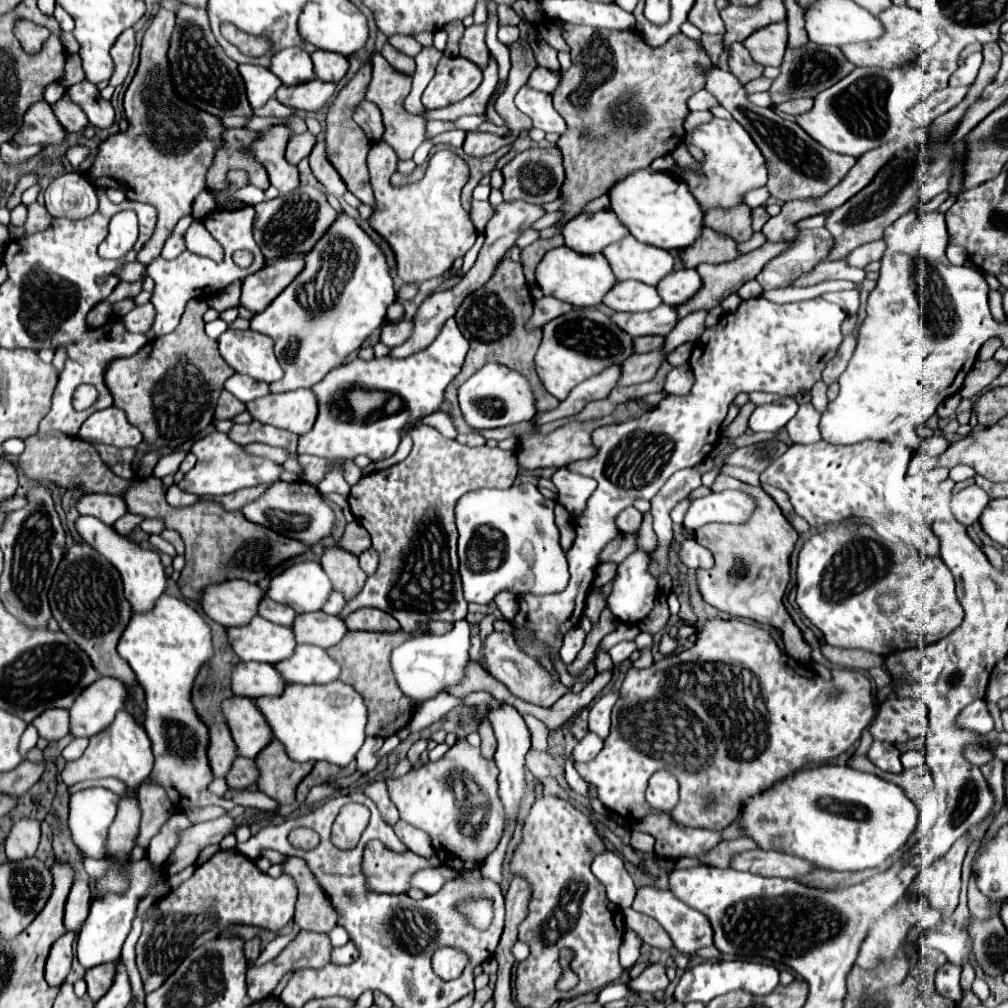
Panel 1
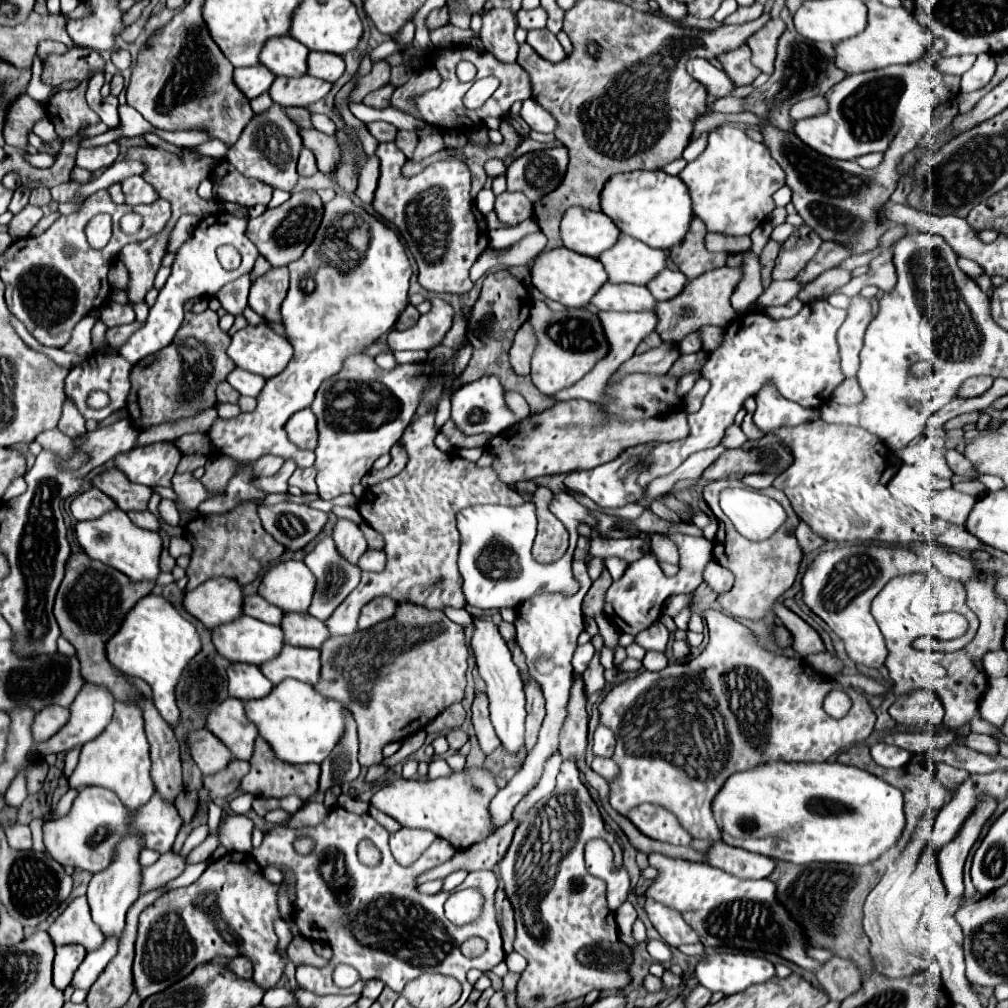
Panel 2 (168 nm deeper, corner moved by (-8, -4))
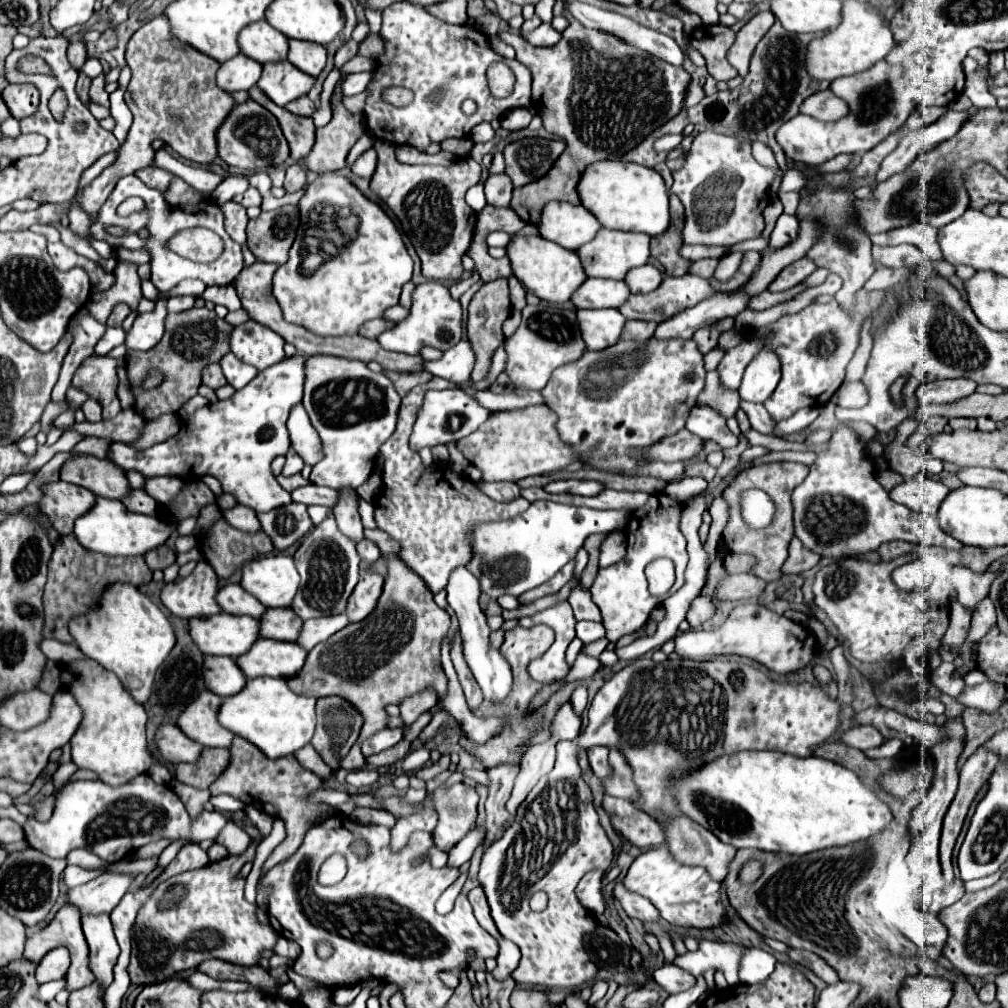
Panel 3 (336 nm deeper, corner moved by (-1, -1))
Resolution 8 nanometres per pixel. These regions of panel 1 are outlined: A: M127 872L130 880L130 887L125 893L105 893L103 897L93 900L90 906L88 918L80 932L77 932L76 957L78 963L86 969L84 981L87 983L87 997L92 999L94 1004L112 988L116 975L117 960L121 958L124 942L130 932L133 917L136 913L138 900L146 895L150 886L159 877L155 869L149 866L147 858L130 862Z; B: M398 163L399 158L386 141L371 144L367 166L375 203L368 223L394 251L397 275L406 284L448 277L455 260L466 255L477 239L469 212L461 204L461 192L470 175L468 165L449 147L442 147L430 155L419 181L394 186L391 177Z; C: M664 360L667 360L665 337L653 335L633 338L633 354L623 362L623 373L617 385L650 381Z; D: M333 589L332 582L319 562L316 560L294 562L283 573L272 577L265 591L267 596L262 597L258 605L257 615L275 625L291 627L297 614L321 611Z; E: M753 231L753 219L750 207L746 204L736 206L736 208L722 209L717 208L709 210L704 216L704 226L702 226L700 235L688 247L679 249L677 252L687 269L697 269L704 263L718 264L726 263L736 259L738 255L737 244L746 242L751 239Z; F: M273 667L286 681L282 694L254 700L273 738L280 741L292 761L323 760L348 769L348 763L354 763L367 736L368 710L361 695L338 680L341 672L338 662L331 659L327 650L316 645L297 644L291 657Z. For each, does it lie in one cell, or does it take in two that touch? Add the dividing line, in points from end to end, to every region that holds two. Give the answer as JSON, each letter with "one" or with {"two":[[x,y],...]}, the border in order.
{"A":{"two":[[116,961],[104,962],[91,966],[86,970]]},"B":"one","C":{"two":[[664,344],[647,352],[633,354]]},"D":{"two":[[266,597],[287,604],[296,614]]},"E":{"two":[[704,226],[712,228],[722,235],[729,236],[737,243]]},"F":{"two":[[337,680],[318,683],[286,682]]}}

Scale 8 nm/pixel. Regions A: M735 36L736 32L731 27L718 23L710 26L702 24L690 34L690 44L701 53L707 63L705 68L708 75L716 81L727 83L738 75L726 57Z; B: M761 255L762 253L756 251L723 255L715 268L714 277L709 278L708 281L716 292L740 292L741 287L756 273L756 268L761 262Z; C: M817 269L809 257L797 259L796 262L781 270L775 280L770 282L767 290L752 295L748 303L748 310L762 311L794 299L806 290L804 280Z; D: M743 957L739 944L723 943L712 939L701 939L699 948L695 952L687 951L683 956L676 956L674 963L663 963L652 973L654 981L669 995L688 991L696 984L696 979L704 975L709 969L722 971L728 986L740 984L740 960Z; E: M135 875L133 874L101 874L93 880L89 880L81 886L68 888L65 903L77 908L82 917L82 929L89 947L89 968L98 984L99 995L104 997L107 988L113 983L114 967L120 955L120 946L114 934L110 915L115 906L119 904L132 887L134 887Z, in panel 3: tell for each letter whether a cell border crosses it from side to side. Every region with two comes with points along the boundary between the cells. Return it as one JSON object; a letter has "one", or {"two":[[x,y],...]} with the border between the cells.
{"A":"one","B":{"two":[[742,253],[738,267],[730,278],[721,281],[714,277]]},"C":{"two":[[803,283],[797,283],[789,289],[780,292],[770,292],[767,290]]},"D":{"two":[[673,963],[686,969],[695,979]]},"E":{"two":[[109,915],[101,913],[81,916]]}}

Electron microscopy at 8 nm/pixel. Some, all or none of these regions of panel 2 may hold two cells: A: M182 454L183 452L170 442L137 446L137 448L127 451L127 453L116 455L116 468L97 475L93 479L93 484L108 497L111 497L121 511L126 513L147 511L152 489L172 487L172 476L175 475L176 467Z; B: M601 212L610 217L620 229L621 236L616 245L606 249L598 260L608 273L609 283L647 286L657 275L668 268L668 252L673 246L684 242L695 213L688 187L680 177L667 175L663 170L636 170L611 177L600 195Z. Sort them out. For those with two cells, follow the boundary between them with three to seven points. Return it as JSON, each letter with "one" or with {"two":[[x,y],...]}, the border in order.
{"A":{"two":[[116,468],[130,480],[145,484],[151,489]]},"B":{"two":[[621,234],[629,234],[649,246],[661,248],[667,253]]}}

